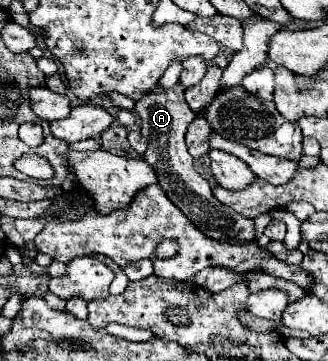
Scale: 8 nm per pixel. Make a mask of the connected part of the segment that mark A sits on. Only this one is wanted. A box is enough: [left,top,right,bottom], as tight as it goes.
[133,85,255,241]

